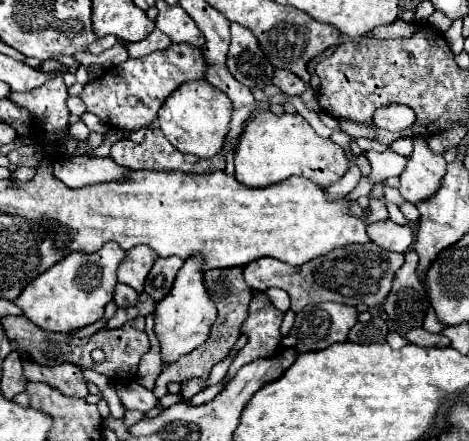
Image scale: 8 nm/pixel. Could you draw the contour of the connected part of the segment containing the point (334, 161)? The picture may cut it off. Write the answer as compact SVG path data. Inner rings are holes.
M258 112L238 138L234 166L236 180L252 188L270 186L290 176L304 176L320 188L328 188L346 174L350 162L338 144L320 138L300 114L276 116L272 112Z

